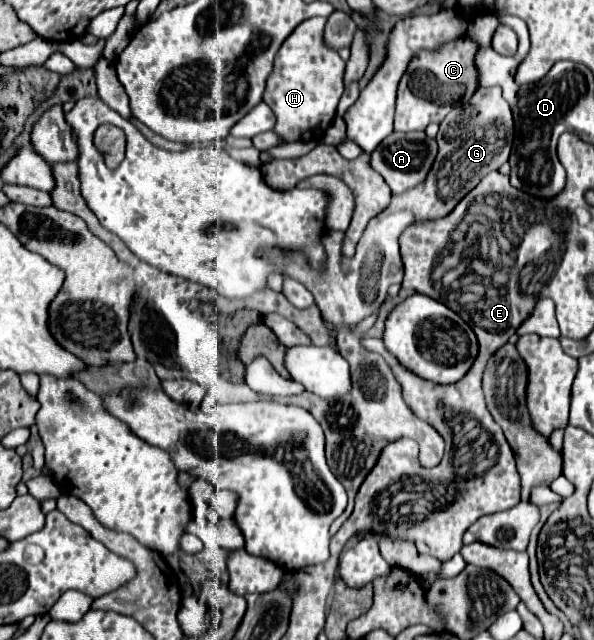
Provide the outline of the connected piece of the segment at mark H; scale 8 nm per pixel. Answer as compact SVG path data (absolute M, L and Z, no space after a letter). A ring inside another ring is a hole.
M313 17L296 26L278 50L272 74L268 76L268 88L262 100L272 108L276 116L272 132L276 132L284 144L318 142L336 116L336 106L344 92L346 62L336 50L324 44L324 26L324 17Z

